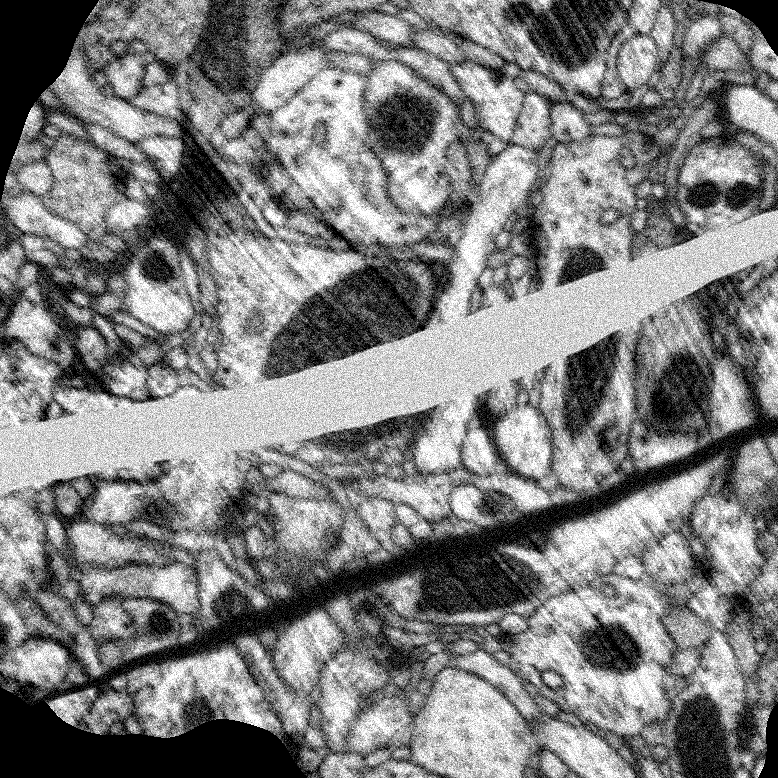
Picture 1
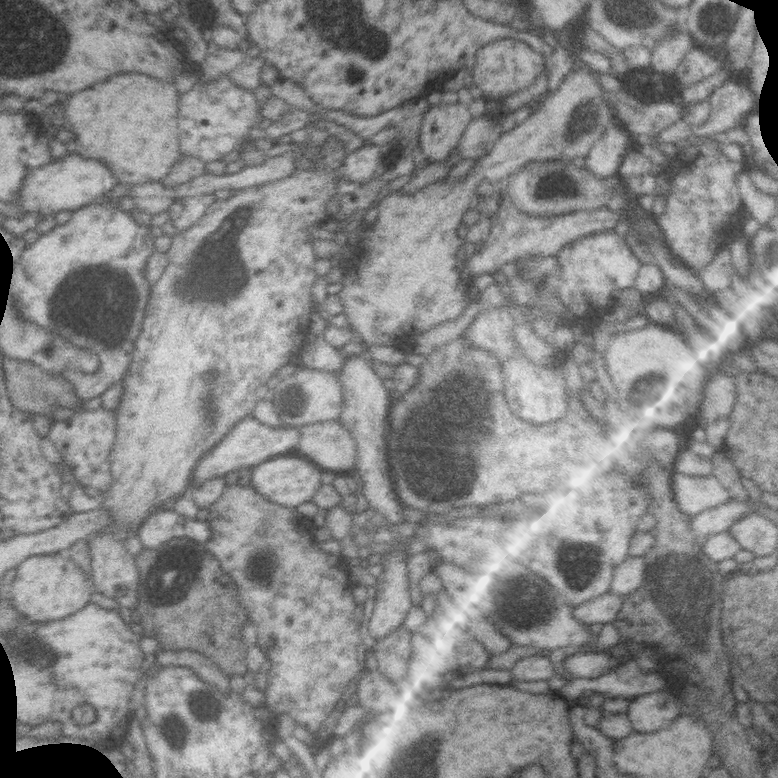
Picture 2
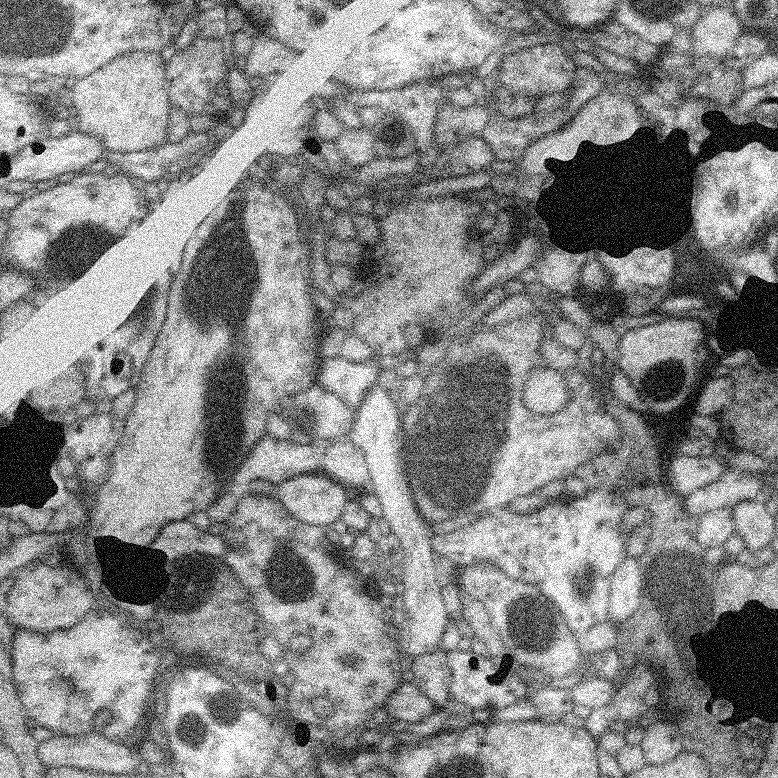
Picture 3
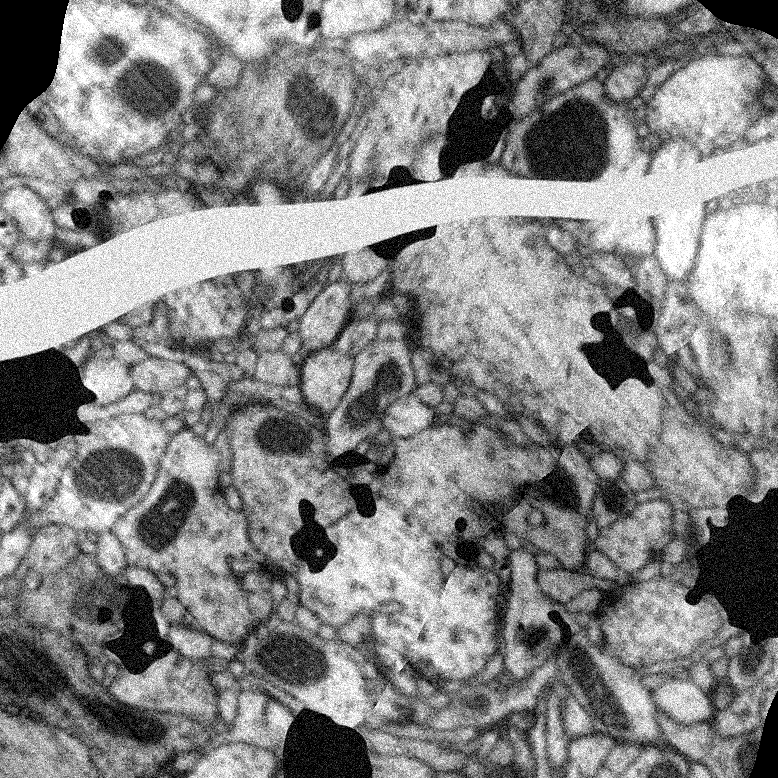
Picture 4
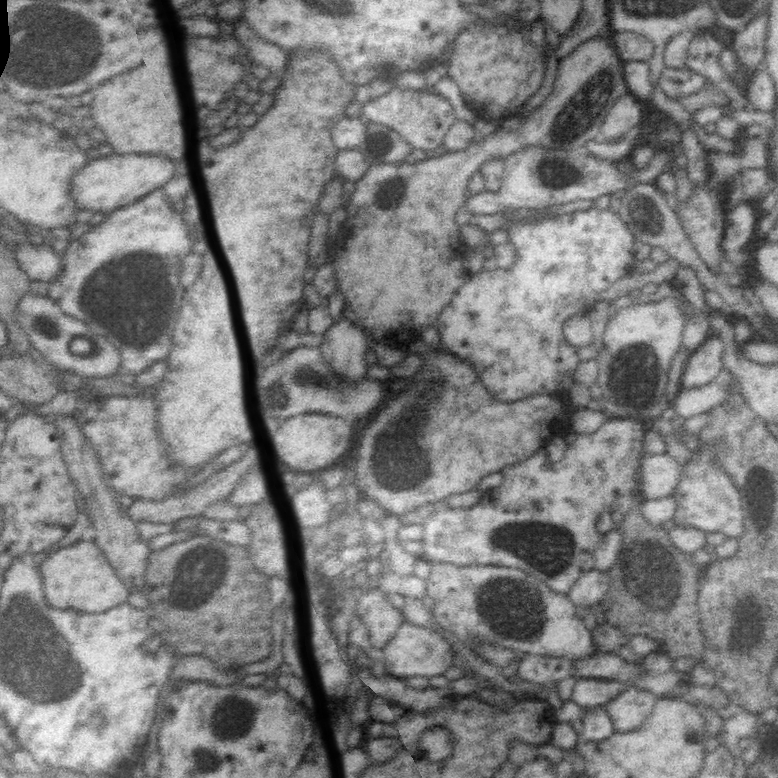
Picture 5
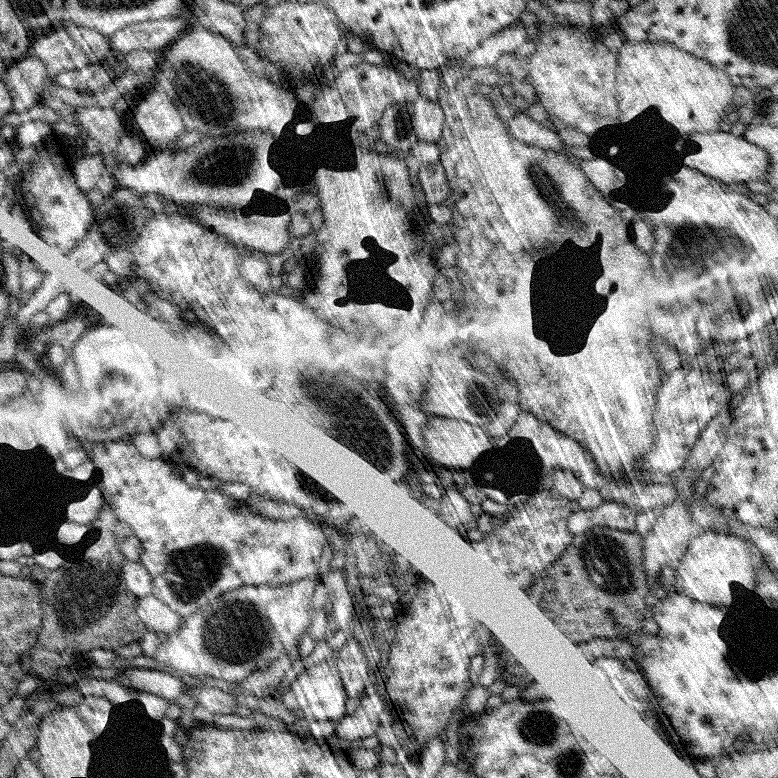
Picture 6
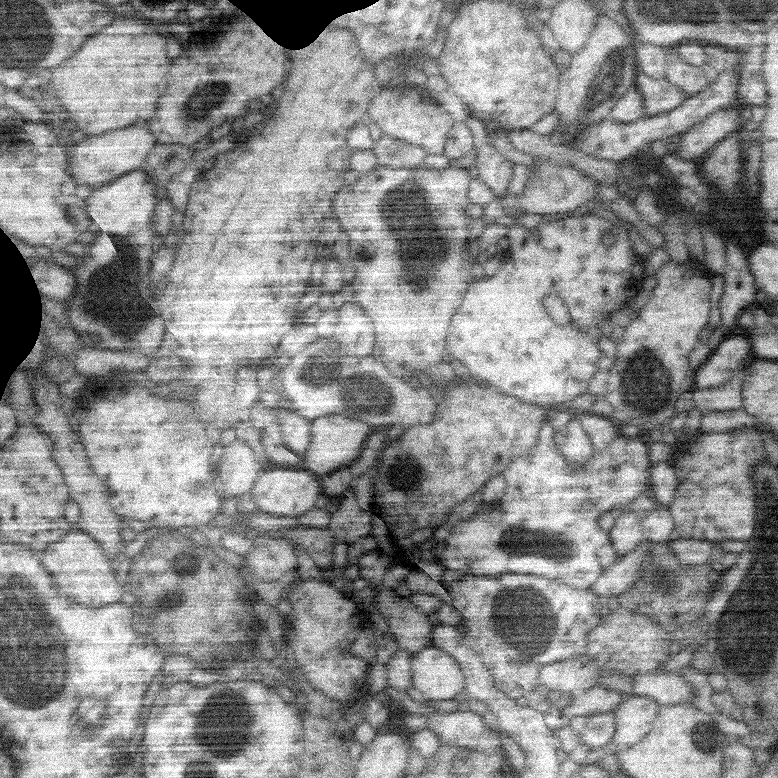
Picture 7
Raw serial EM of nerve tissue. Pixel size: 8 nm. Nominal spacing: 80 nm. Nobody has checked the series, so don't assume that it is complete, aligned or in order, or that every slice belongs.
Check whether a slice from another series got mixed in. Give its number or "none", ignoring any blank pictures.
none

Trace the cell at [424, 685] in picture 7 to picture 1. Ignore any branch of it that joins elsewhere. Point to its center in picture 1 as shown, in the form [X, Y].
[498, 100]

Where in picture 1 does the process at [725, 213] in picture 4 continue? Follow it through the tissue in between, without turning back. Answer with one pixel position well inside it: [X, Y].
[471, 728]

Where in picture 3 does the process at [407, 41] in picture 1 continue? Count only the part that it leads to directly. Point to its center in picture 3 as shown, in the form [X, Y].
[595, 693]

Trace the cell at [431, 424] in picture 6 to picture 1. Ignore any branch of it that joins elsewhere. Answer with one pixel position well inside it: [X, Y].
[479, 454]

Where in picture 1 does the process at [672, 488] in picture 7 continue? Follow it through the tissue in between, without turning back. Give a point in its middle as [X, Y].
[166, 153]

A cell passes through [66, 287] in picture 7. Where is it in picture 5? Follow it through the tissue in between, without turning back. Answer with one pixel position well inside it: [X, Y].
[43, 266]

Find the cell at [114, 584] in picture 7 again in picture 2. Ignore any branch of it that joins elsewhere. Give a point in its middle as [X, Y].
[50, 587]

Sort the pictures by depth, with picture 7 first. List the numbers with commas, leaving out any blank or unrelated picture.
7, 4, 5, 6, 2, 3, 1

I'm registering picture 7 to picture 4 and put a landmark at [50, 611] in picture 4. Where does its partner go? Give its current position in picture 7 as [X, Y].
[686, 620]

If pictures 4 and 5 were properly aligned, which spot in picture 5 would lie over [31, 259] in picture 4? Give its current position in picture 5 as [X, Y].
[397, 751]

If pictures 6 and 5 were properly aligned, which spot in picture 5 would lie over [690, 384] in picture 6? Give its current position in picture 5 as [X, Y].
[111, 408]

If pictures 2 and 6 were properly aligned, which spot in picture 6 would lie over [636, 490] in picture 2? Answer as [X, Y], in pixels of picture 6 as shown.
[140, 496]

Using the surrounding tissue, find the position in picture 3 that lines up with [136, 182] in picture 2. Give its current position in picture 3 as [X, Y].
[134, 149]

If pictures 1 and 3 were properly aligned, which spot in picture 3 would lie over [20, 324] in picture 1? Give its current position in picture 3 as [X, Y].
[759, 254]

